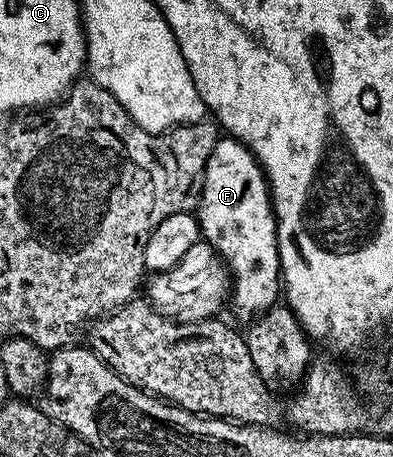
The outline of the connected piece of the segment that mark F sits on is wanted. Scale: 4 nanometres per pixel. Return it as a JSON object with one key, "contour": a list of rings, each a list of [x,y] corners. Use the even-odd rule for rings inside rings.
{"contour":[[[220,137],[209,153],[209,161],[203,170],[203,187],[197,204],[199,233],[208,245],[219,253],[229,268],[229,303],[246,321],[254,320],[264,311],[276,306],[281,299],[281,272],[279,246],[275,228],[275,210],[271,207],[271,192],[267,177],[255,159],[255,154],[244,143],[230,137]]]}

